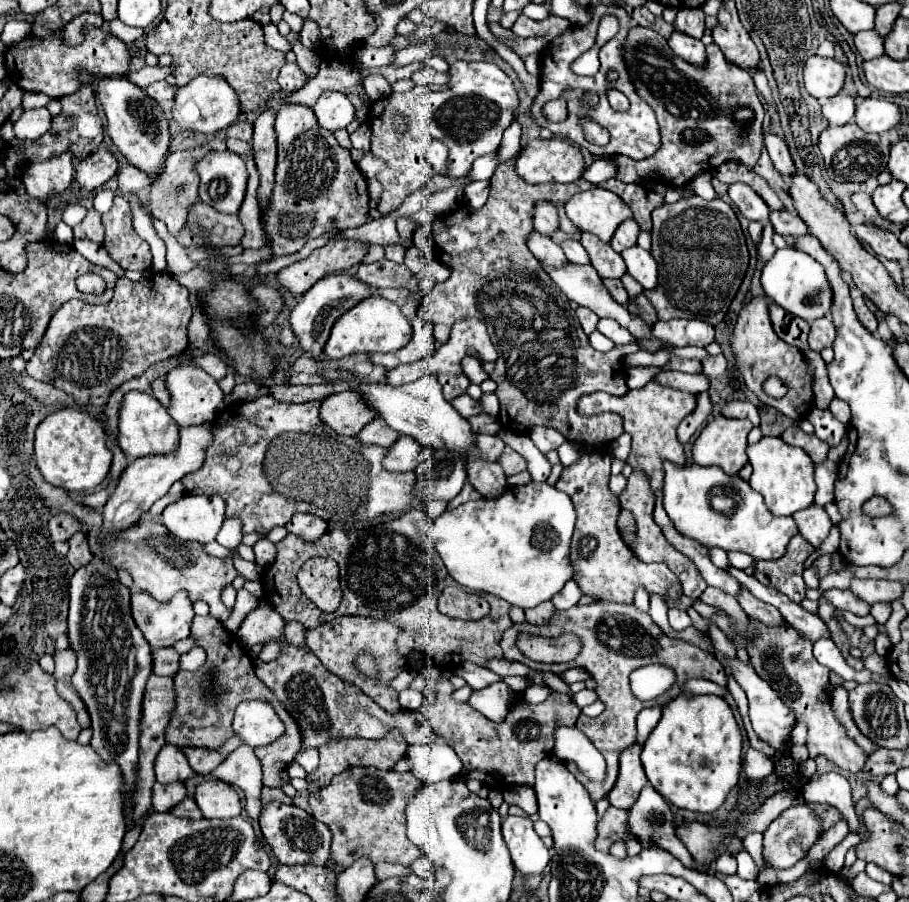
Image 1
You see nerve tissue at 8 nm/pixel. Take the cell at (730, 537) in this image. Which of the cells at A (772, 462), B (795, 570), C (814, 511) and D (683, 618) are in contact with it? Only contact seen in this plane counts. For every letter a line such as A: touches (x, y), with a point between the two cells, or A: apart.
A: touches (763, 503)
B: touches (783, 555)
C: touches (796, 524)
D: apart

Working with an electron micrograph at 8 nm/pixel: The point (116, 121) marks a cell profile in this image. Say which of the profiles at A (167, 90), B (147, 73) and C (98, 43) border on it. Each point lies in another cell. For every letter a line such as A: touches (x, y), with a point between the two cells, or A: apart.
A: touches (149, 95)
B: touches (134, 83)
C: touches (95, 74)

